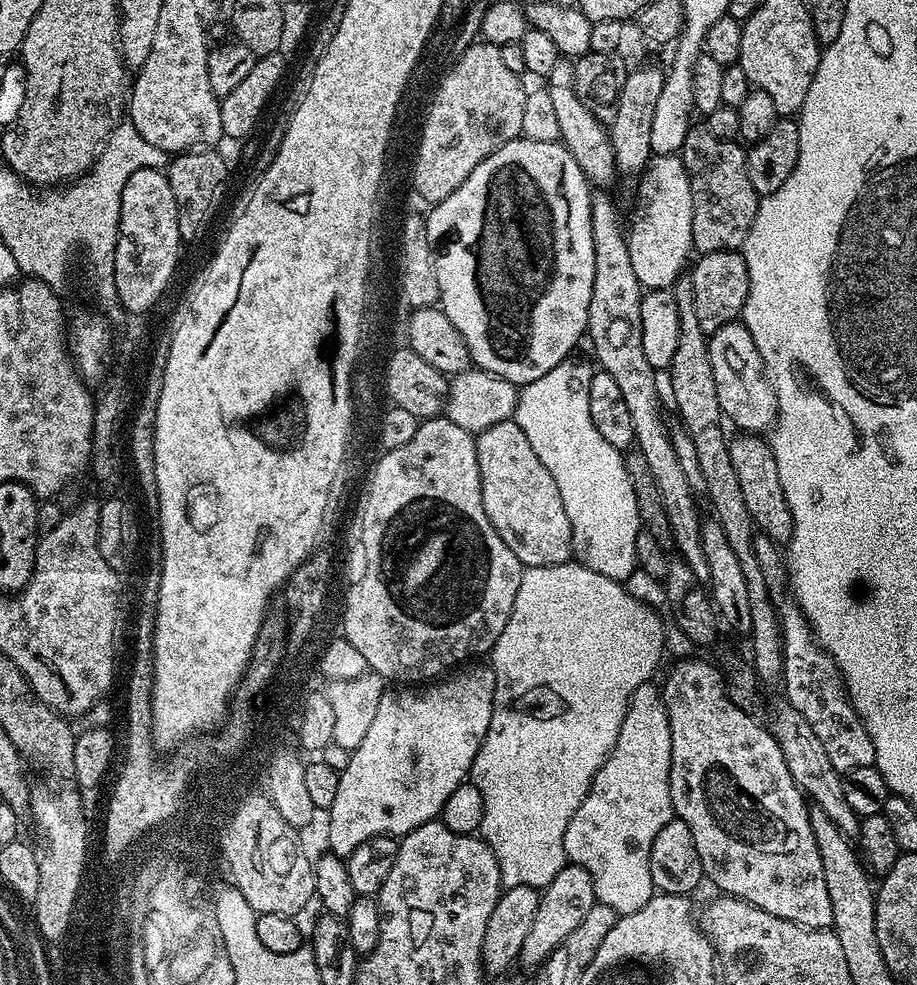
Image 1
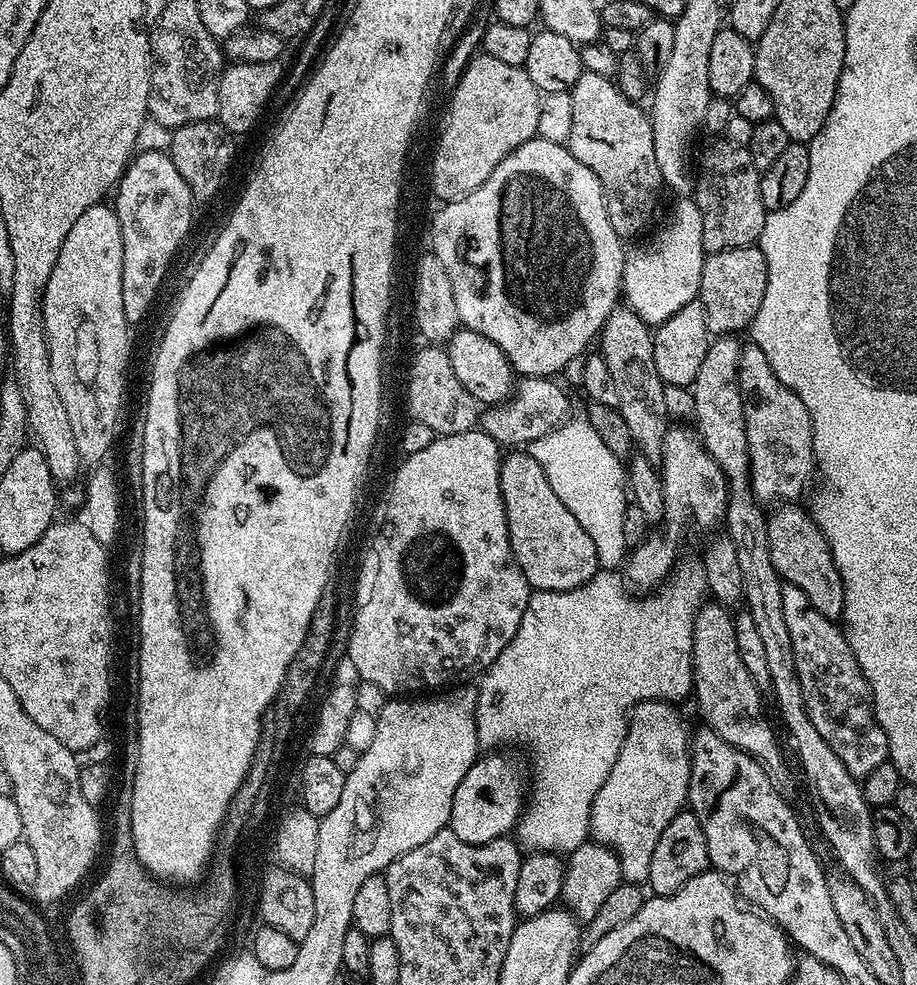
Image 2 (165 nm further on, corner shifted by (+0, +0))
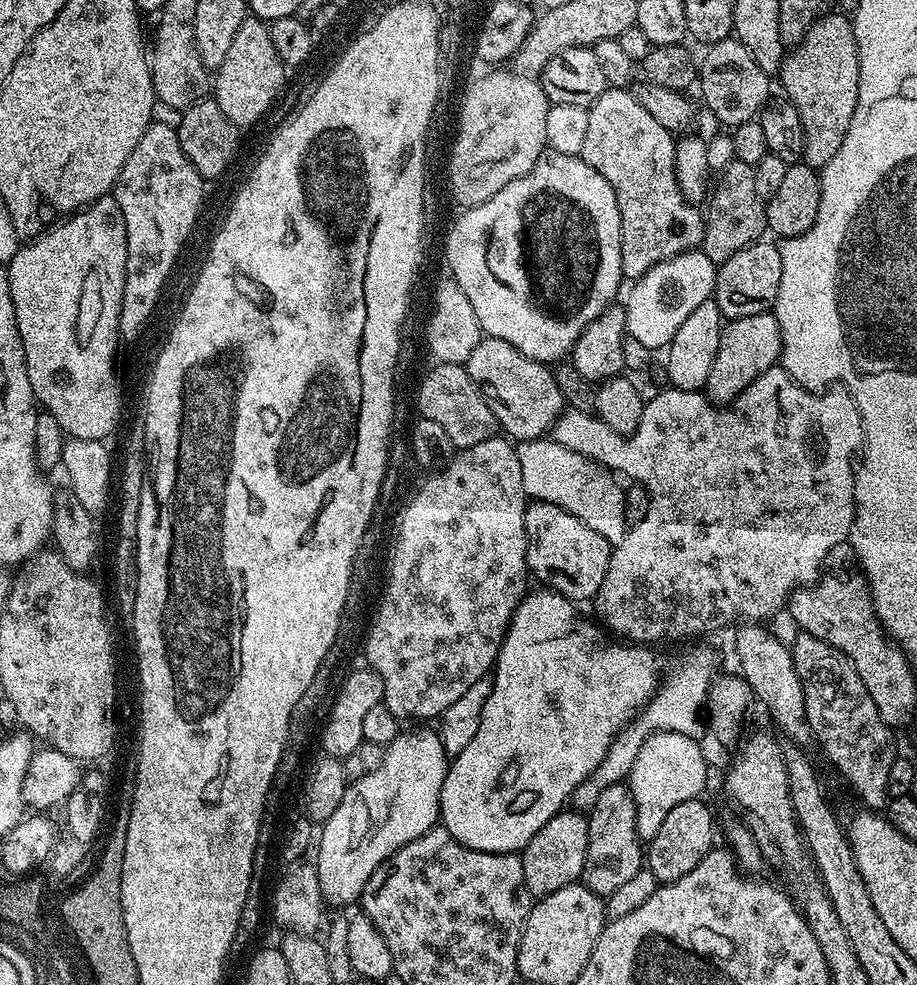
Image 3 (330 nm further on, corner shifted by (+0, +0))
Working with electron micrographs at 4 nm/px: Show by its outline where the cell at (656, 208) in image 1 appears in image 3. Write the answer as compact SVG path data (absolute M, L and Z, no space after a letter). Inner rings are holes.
M701 249L680 252L672 259L656 263L639 279L633 281L626 302L624 317L627 335L644 348L665 349L673 340L678 328L699 304L711 299L716 291L717 265Z

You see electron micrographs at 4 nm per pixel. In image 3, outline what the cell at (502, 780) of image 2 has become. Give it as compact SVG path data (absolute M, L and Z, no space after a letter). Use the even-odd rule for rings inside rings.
M551 590L539 591L529 591L514 610L512 621L508 623L504 641L496 655L494 671L490 676L492 689L484 703L484 717L480 720L478 734L474 734L474 738L470 738L470 742L466 742L466 746L451 757L448 773L442 782L439 823L459 844L470 850L522 853L534 834L537 834L538 830L546 825L546 822L554 818L569 803L577 786L599 766L602 758L606 758L613 739L619 736L621 730L631 724L637 712L651 702L652 695L662 683L660 664L656 661L656 656L652 653L655 651L651 647L641 646L635 642L608 640L609 633L599 623L596 623L597 625L591 624L586 617L580 616L579 610L576 609L579 607L573 601L567 600L562 594Z

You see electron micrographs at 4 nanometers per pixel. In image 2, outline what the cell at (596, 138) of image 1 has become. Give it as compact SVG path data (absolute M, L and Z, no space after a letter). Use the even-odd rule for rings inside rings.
M584 71L574 82L570 89L574 98L574 115L570 125L570 138L566 145L569 152L582 162L590 170L594 170L596 177L600 179L600 185L604 191L606 202L606 214L610 218L610 226L622 238L636 236L652 220L656 212L656 199L662 191L662 181L654 158L654 134L652 133L649 113L635 100L627 100L619 88L615 79Z

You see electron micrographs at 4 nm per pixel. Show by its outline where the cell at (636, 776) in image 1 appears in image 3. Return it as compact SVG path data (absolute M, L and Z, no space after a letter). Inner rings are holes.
M656 732L638 750L634 766L628 771L626 783L636 803L636 821L641 841L647 842L658 834L666 814L681 802L690 802L701 795L708 780L708 760L695 736L677 732Z

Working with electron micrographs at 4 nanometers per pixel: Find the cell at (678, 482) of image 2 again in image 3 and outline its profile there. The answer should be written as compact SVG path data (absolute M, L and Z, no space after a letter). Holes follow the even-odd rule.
M780 366L766 370L757 380L750 382L744 393L727 406L717 406L703 391L691 392L668 386L656 394L657 396L647 397L641 421L638 422L637 429L628 436L612 430L596 414L577 408L561 412L560 417L552 423L550 438L558 446L566 446L566 450L574 450L595 460L597 464L615 470L621 477L629 476L629 481L641 484L648 491L652 516L656 516L652 524L656 524L656 528L672 528L672 532L704 532L704 536L696 536L696 540L692 540L692 536L640 536L640 532L634 532L636 536L631 536L627 532L622 542L613 547L608 573L606 578L602 578L602 586L598 586L594 597L596 612L601 616L599 619L613 633L616 631L617 637L641 646L656 646L659 640L684 640L687 636L704 636L707 632L716 632L727 624L735 625L737 622L768 622L771 616L785 611L792 592L798 586L813 585L819 580L834 546L847 541L852 535L852 523L856 517L854 457L864 443L864 423L858 406L847 388L833 386L821 392L809 392L798 382L794 382L790 374Z

